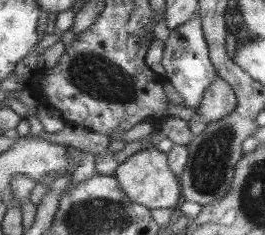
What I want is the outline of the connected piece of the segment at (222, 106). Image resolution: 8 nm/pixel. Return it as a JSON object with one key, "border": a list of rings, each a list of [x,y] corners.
{"border":[[[218,75],[217,80],[213,82],[205,95],[205,100],[201,103],[198,114],[205,122],[211,124],[229,117],[239,105],[240,99],[234,86]]]}

